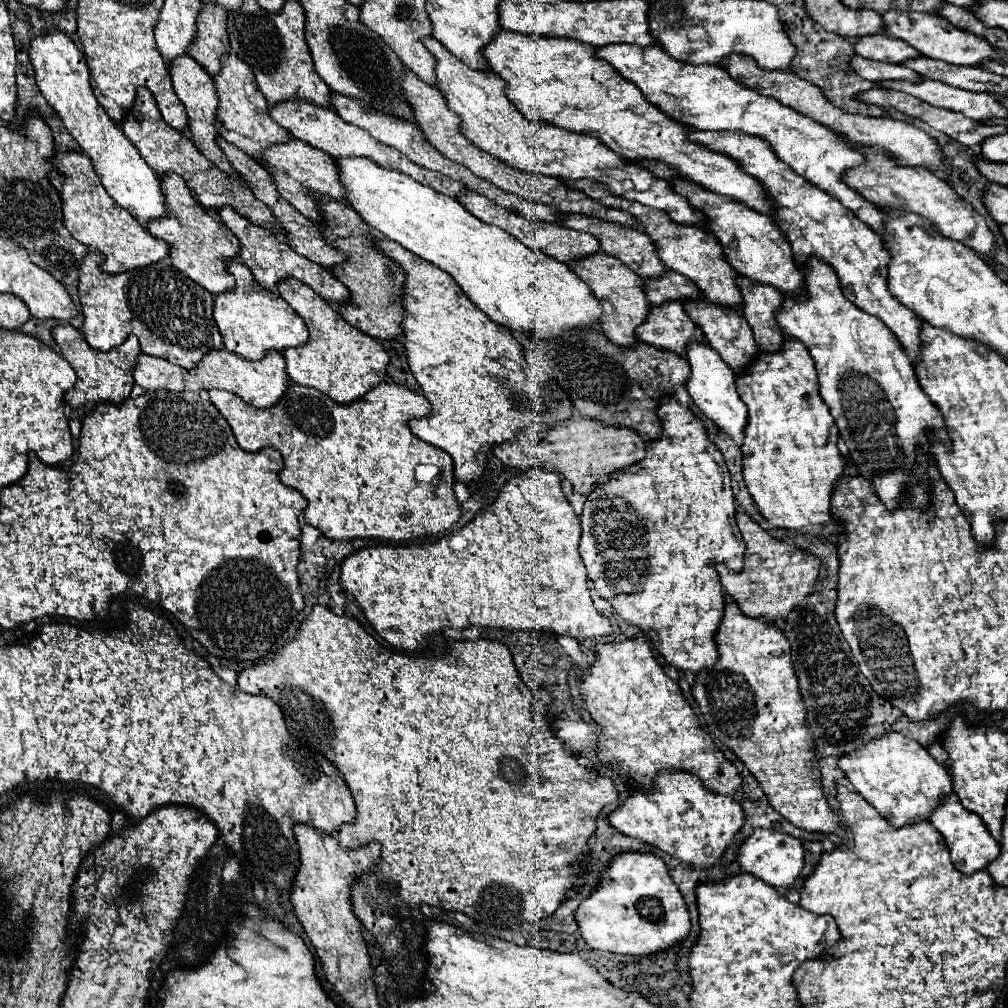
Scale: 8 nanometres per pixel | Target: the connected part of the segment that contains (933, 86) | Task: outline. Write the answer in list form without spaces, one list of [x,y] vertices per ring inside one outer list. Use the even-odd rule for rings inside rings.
[[[919,79],[919,81],[877,81],[883,89],[895,89],[909,93],[933,107],[949,109],[971,117],[973,121],[983,121],[987,117],[1007,117],[1007,109],[995,101],[989,93],[971,93],[957,87],[949,87],[945,83],[933,79]]]

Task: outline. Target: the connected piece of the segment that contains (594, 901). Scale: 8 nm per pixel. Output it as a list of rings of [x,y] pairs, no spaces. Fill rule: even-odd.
[[[621,851],[609,859],[607,869],[599,875],[597,889],[575,909],[575,921],[589,947],[625,955],[669,949],[691,929],[687,905],[667,865],[661,857],[641,851]]]

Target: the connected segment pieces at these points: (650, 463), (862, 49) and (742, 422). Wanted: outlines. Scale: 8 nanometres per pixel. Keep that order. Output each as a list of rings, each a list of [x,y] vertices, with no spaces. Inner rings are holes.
[[[663,397],[659,401],[659,409],[657,409],[657,417],[661,421],[661,427],[663,427],[663,433],[661,437],[657,439],[647,439],[647,455],[637,461],[635,465],[631,467],[625,467],[625,469],[619,469],[619,471],[613,471],[609,475],[609,481],[599,487],[599,489],[593,489],[589,495],[587,495],[587,501],[585,501],[585,507],[583,507],[583,513],[581,513],[581,527],[583,527],[583,535],[581,535],[581,545],[579,545],[579,551],[581,551],[581,557],[583,557],[583,563],[585,563],[585,569],[587,569],[587,575],[589,579],[593,581],[595,585],[595,591],[613,605],[613,609],[631,625],[639,627],[645,631],[645,635],[651,639],[653,647],[663,655],[663,659],[681,669],[681,671],[691,671],[691,673],[697,673],[699,669],[703,667],[711,667],[715,665],[715,661],[719,659],[717,655],[717,645],[715,645],[715,631],[721,623],[721,617],[723,617],[723,589],[721,589],[721,583],[719,583],[719,575],[717,575],[717,569],[715,565],[717,563],[727,563],[729,569],[733,571],[739,571],[739,567],[743,567],[743,553],[745,553],[745,545],[743,545],[743,539],[739,535],[739,529],[737,529],[737,523],[735,523],[735,497],[731,493],[731,477],[729,477],[729,469],[725,465],[725,459],[721,455],[721,451],[715,447],[715,443],[709,439],[707,435],[707,429],[705,425],[701,423],[701,419],[695,417],[695,413],[691,409],[685,409],[681,407],[681,403],[675,399],[675,397]]]
[[[883,33],[855,39],[853,49],[855,49],[855,55],[861,55],[861,57],[873,59],[873,61],[885,61],[885,63],[901,63],[905,59],[919,55],[919,51],[913,49],[911,45],[907,45],[905,41],[893,39]]]
[[[707,341],[687,343],[687,361],[691,365],[691,375],[687,379],[687,391],[693,403],[727,435],[743,435],[747,425],[747,405],[739,399],[735,387],[735,371],[721,361],[721,355]]]

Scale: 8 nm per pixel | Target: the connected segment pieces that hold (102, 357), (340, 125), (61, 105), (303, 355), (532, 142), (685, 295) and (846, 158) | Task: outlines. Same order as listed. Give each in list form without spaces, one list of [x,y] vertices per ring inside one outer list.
[[[65,323],[65,325],[57,325],[51,331],[55,343],[61,347],[61,355],[71,363],[71,367],[77,373],[77,383],[73,385],[73,389],[69,389],[65,393],[65,401],[71,407],[85,407],[89,403],[101,403],[101,401],[109,401],[119,405],[125,397],[129,397],[131,389],[133,389],[133,365],[137,363],[137,357],[141,353],[139,349],[139,341],[135,335],[129,335],[125,339],[125,343],[121,343],[119,347],[103,353],[103,351],[95,351],[93,347],[87,345],[83,333],[79,329],[75,329],[73,325]]]
[[[289,99],[289,101],[283,101],[283,103],[277,103],[275,107],[269,107],[269,115],[271,119],[281,125],[285,131],[289,131],[293,137],[297,139],[303,139],[305,143],[329,153],[331,157],[369,157],[373,159],[375,163],[379,163],[381,167],[391,167],[391,169],[397,169],[409,177],[413,177],[415,181],[443,193],[443,195],[449,195],[449,197],[457,197],[465,185],[459,185],[459,181],[451,181],[449,177],[443,177],[441,173],[435,173],[435,171],[429,171],[429,169],[423,169],[415,163],[411,163],[401,151],[389,147],[389,145],[383,145],[379,143],[377,139],[373,139],[367,131],[363,131],[361,127],[355,127],[355,125],[349,125],[345,123],[333,109],[329,107],[319,107],[307,99]]]
[[[53,29],[47,35],[39,35],[31,41],[29,61],[35,69],[35,81],[39,91],[43,93],[47,103],[57,111],[73,139],[91,157],[93,169],[107,193],[123,209],[127,209],[141,225],[161,215],[167,215],[157,173],[143,161],[143,157],[139,155],[135,145],[123,135],[119,125],[111,121],[109,115],[101,109],[91,89],[85,55],[79,51],[73,39],[67,37],[67,33],[61,29]]]
[[[293,277],[281,279],[277,291],[295,309],[295,313],[305,321],[309,329],[309,339],[305,345],[283,349],[287,375],[295,383],[315,387],[337,403],[351,403],[363,397],[385,377],[389,355],[377,339],[349,325],[323,297],[311,291],[311,287],[307,287],[303,281],[297,281]]]
[[[433,37],[421,39],[427,51],[437,59],[435,77],[437,87],[447,99],[447,107],[459,115],[461,119],[461,133],[479,149],[491,153],[493,157],[531,173],[543,173],[551,177],[569,179],[593,179],[609,187],[611,193],[637,201],[641,205],[649,205],[661,211],[667,211],[671,219],[693,225],[705,223],[703,213],[689,207],[687,199],[677,195],[671,185],[663,179],[653,177],[647,169],[633,165],[631,161],[621,159],[617,153],[611,153],[599,139],[583,133],[573,133],[567,129],[559,129],[549,123],[535,123],[527,121],[515,105],[511,105],[505,97],[505,81],[497,77],[493,71],[479,71],[465,65],[453,53],[449,53],[439,41]]]
[[[665,269],[665,277],[645,279],[643,287],[651,305],[661,305],[667,299],[679,299],[679,301],[699,299],[701,295],[699,287],[693,281],[671,269]]]
[[[607,45],[599,47],[595,57],[605,59],[623,79],[633,81],[651,105],[679,123],[703,131],[739,131],[769,141],[777,157],[785,161],[795,173],[831,197],[839,199],[873,231],[883,231],[883,213],[873,203],[849,189],[841,179],[843,171],[863,163],[863,155],[849,147],[843,137],[831,133],[831,129],[825,125],[819,125],[817,121],[811,121],[809,117],[779,105],[779,101],[771,97],[763,97],[753,89],[739,85],[719,65],[687,65],[685,61],[675,61],[669,53],[663,53],[659,45]]]

